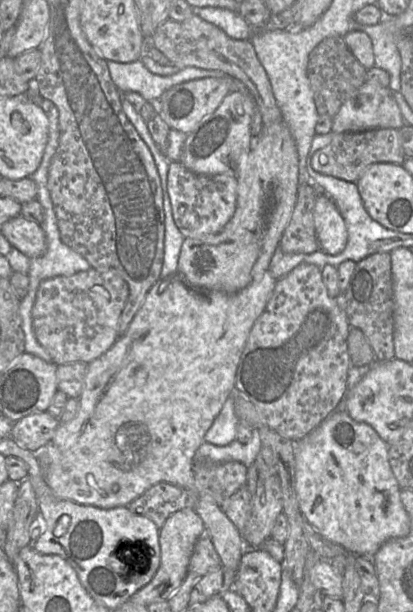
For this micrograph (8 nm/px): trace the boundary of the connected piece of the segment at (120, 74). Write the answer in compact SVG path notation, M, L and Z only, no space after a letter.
M141 59L130 63L107 61L107 65L111 79L123 94L137 92L149 102L159 102L162 95L176 85L207 77L226 77L229 92L249 92L242 82L217 70L186 67L174 74L160 76L150 72Z

